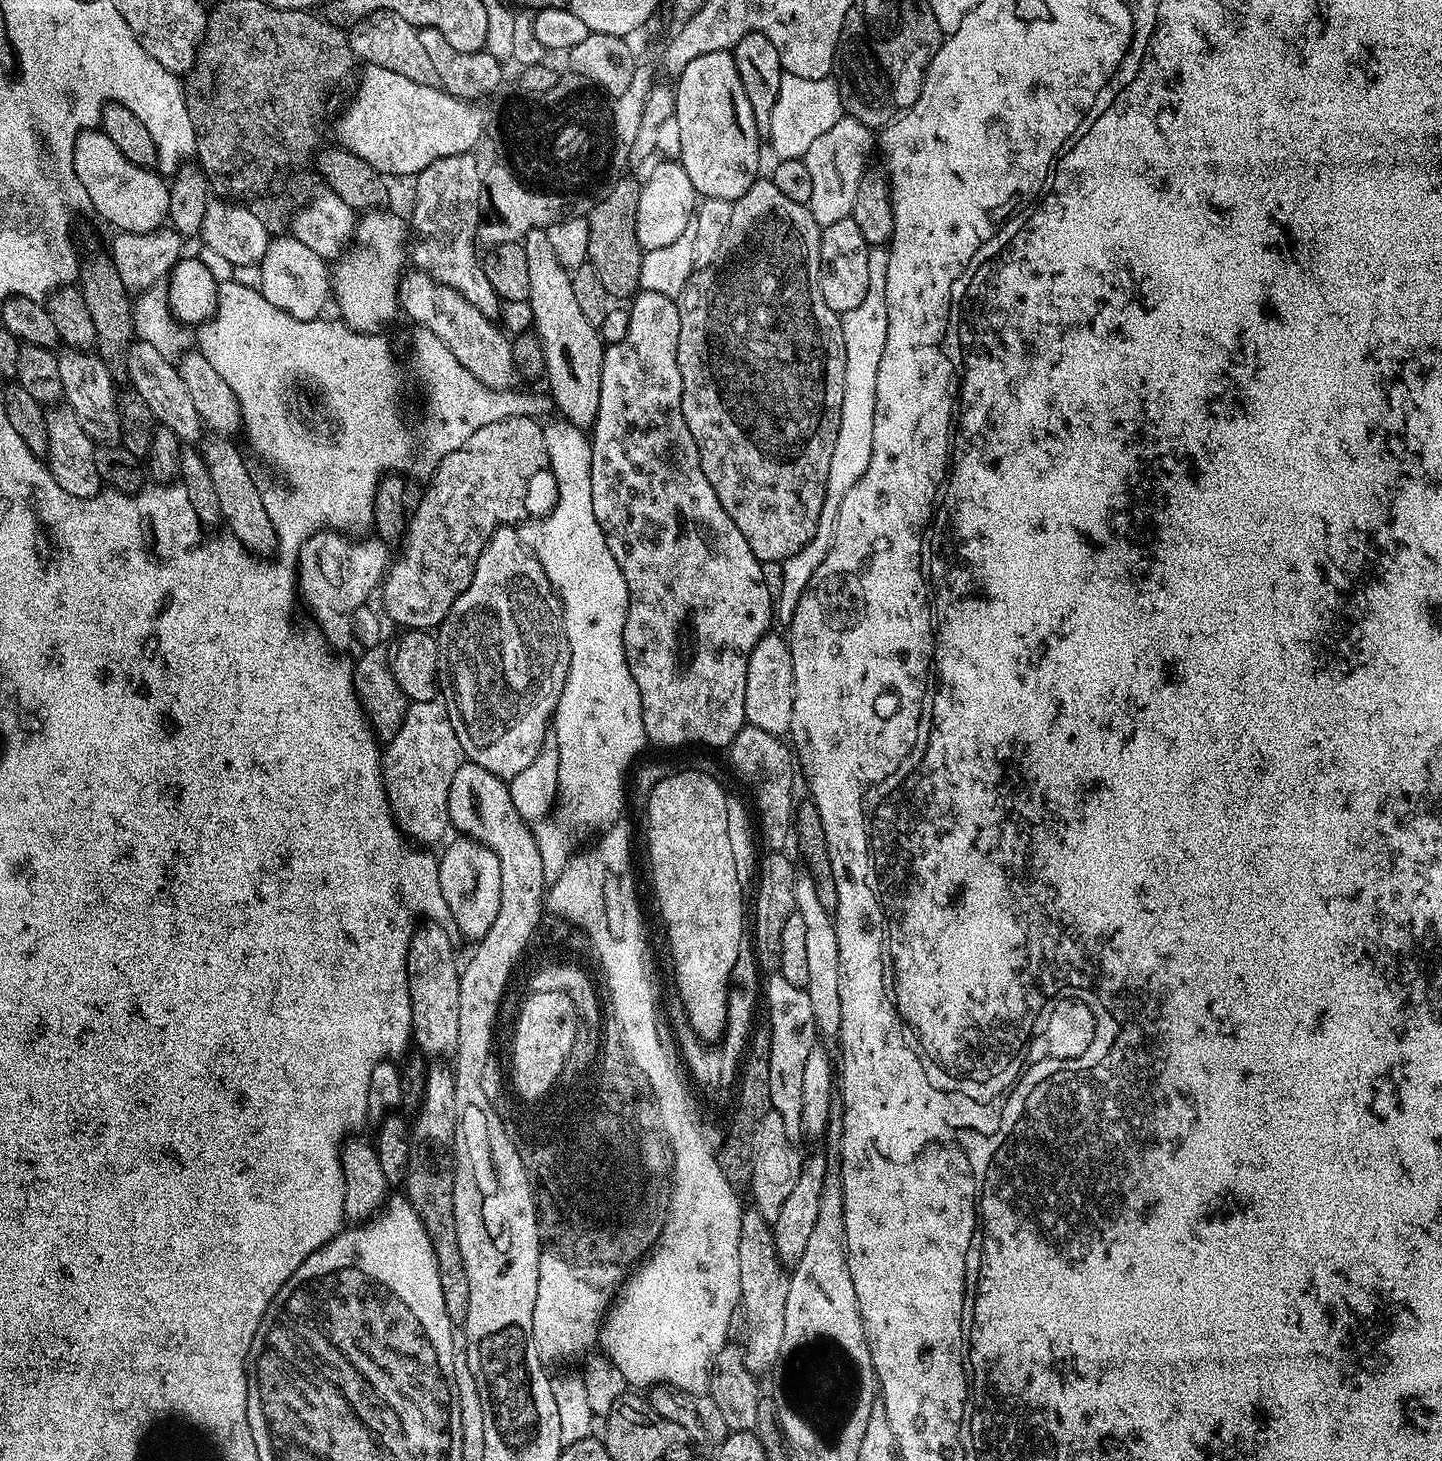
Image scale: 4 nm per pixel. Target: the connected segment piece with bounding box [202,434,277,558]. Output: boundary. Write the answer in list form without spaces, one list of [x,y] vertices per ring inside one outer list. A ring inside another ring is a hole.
[[[208,434],[203,437],[202,455],[206,470],[210,470],[210,479],[218,495],[221,519],[225,525],[228,524],[227,529],[231,535],[253,555],[266,558],[276,551],[277,532],[266,513],[263,491],[258,488],[243,454],[232,440],[235,439],[224,434]]]

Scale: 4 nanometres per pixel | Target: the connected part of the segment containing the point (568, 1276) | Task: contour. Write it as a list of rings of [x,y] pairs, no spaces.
[[[553,1258],[544,1259],[543,1269],[538,1272],[538,1298],[534,1298],[532,1338],[538,1358],[545,1366],[583,1361],[597,1347],[600,1325],[624,1281],[612,1269],[573,1271]]]

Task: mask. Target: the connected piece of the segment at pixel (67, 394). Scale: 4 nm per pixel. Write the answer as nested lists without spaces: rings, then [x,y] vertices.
[[[64,350],[59,353],[58,371],[61,375],[63,399],[82,422],[93,442],[120,439],[117,381],[113,380],[108,365],[92,350]]]

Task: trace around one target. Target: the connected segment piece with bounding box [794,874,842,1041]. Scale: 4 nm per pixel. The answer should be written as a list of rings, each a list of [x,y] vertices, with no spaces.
[[[810,874],[797,875],[794,882],[794,902],[796,912],[802,914],[802,923],[806,925],[806,959],[808,959],[808,976],[806,977],[806,994],[810,994],[810,1007],[814,1010],[816,1031],[821,1037],[835,1041],[840,1035],[842,1022],[842,998],[840,997],[840,963],[838,962],[838,934],[836,921],[822,906],[818,898],[818,889]]]

